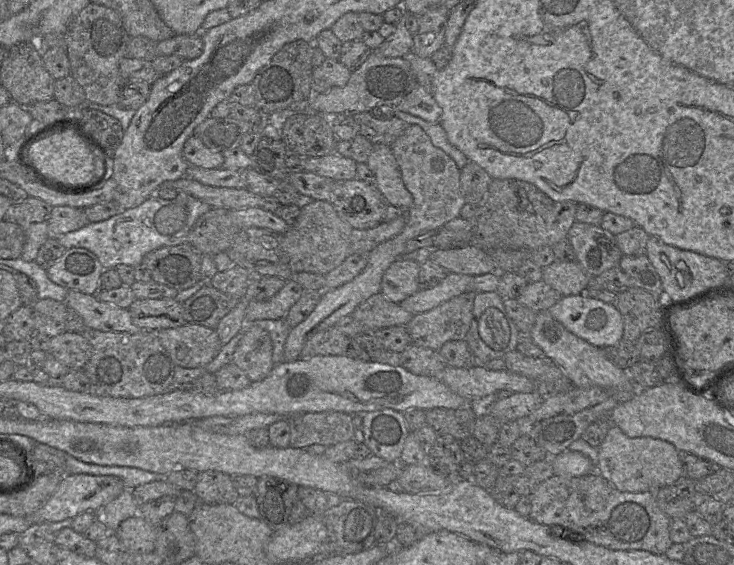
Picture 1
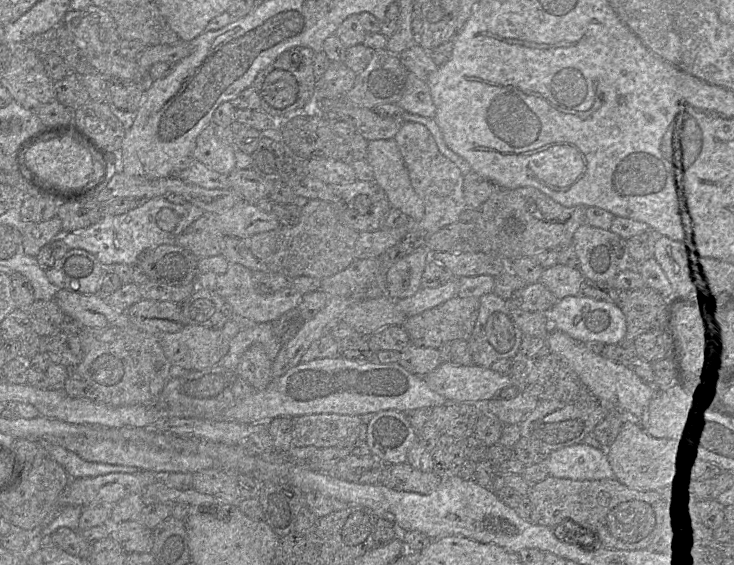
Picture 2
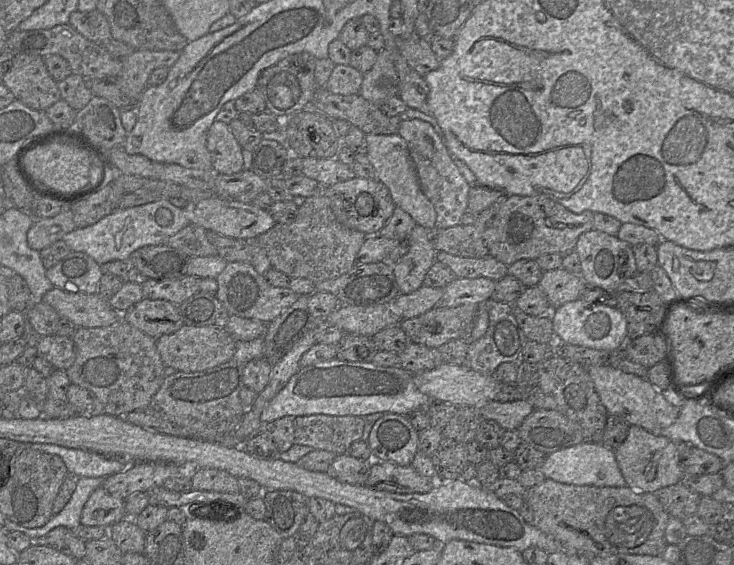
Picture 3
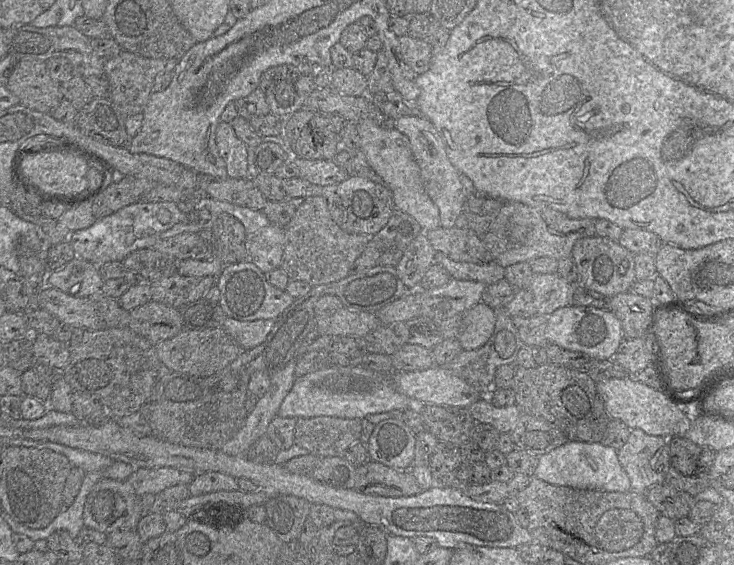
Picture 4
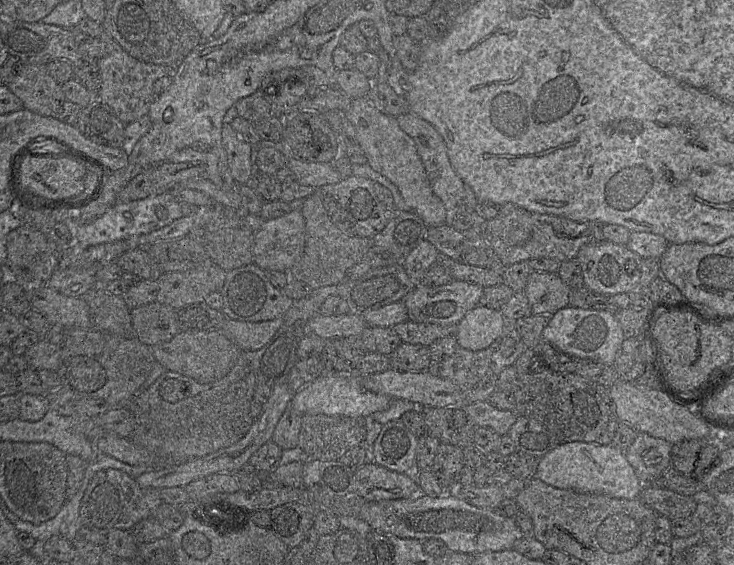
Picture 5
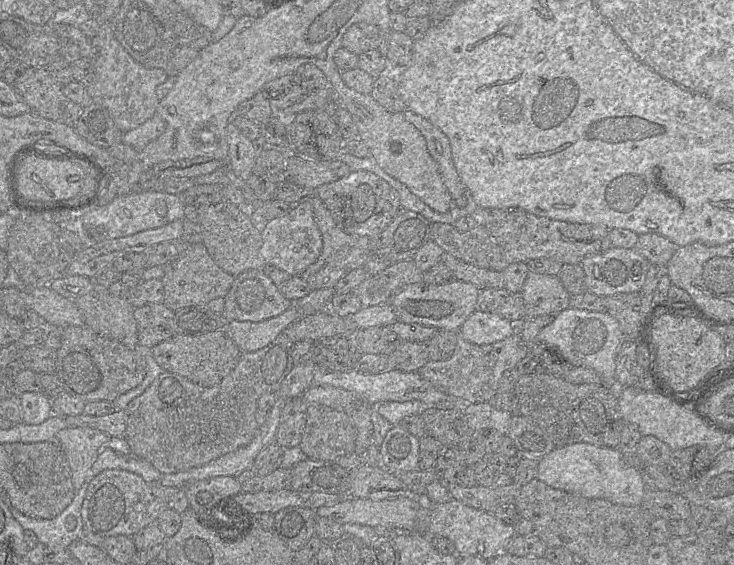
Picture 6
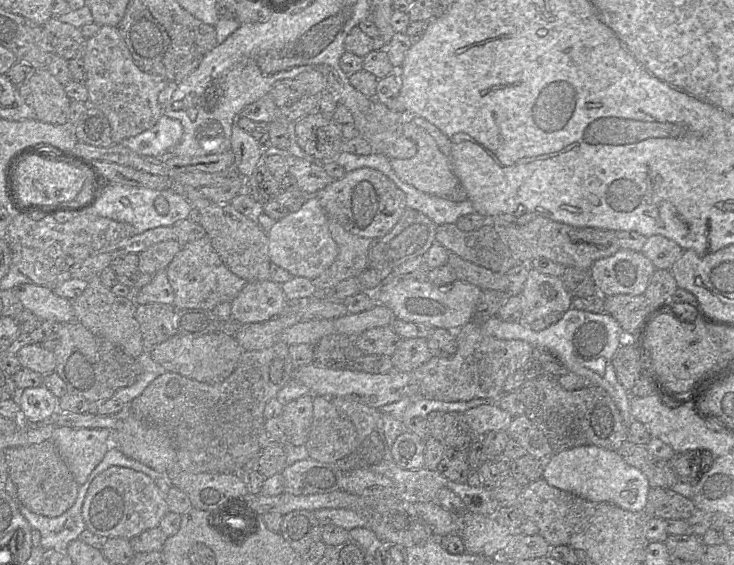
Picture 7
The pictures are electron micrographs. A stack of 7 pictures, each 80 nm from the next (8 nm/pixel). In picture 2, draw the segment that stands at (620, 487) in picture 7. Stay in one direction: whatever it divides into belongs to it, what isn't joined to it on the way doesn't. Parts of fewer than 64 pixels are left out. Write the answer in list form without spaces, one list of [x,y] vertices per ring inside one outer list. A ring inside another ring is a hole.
[[[584,443],[549,453],[545,464],[549,475],[559,479],[601,480],[614,478],[606,449],[594,448]]]

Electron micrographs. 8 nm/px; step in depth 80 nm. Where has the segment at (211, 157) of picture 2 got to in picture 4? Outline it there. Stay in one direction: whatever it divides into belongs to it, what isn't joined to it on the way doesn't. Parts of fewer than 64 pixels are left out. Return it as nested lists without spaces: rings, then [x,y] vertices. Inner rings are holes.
[[[219,123],[216,130],[216,144],[226,163],[228,177],[236,179],[250,177],[247,146],[236,136],[230,123]]]

